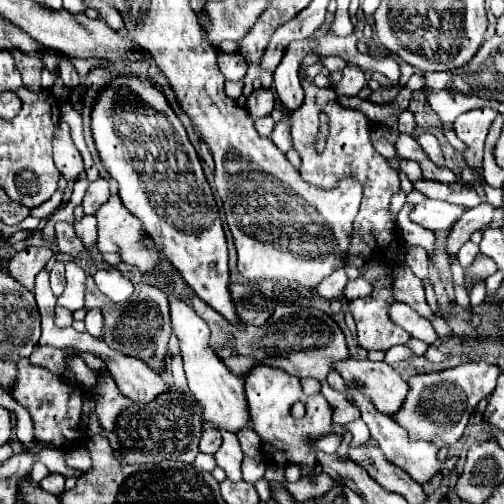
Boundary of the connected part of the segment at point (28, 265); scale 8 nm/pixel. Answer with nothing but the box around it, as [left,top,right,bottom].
[9,245,53,291]

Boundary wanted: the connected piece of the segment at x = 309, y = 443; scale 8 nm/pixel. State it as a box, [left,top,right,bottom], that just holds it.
[245,365,345,473]

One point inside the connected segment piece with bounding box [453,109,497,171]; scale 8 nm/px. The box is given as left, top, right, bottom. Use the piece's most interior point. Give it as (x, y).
(472, 128)

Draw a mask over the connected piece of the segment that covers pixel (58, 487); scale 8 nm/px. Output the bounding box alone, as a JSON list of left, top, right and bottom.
[39,473,65,495]

